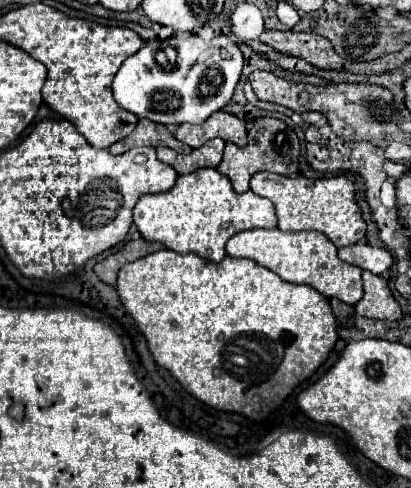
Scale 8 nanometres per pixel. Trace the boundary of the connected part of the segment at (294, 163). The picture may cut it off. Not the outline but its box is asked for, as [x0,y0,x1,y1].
[217,117,299,193]

